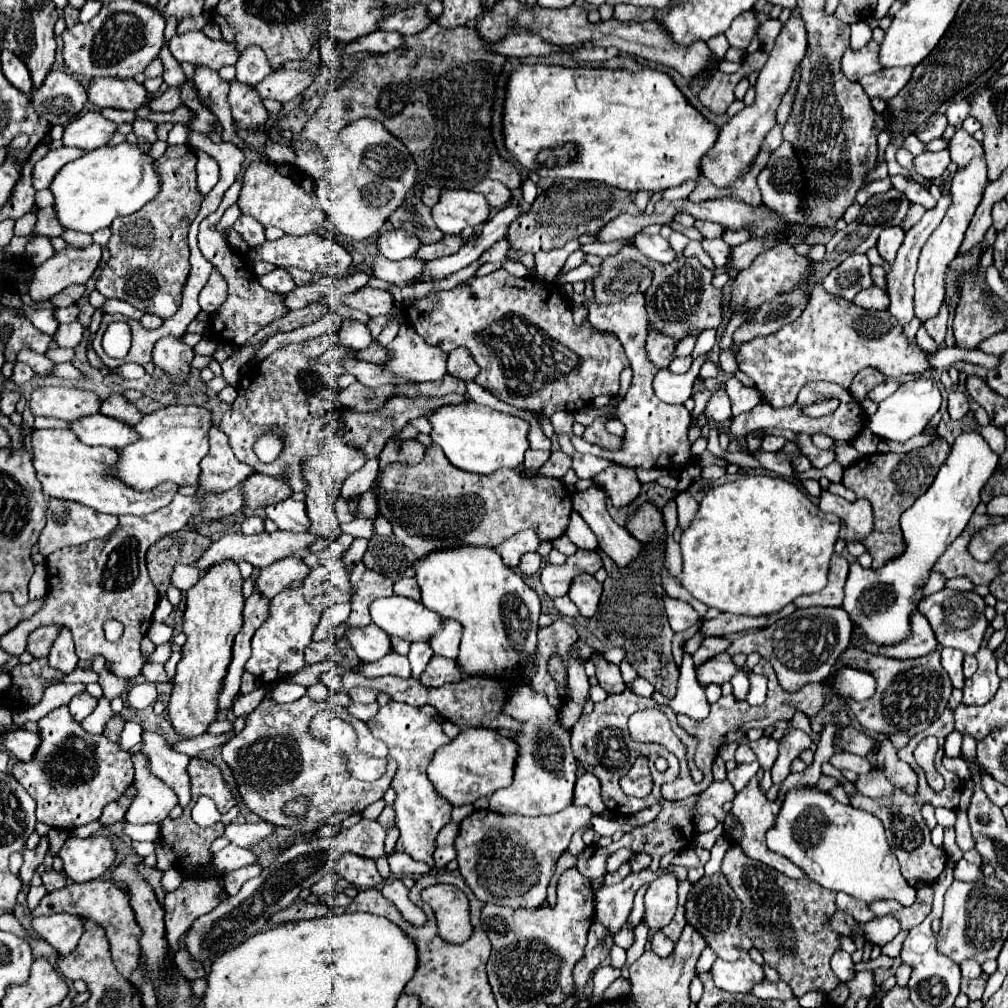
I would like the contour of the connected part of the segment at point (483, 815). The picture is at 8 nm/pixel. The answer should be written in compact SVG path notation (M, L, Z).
M571 804L559 814L553 816L537 816L537 818L527 818L519 814L493 814L491 810L477 810L463 818L459 826L459 836L455 838L455 848L457 848L457 862L459 862L459 872L473 890L473 894L485 902L485 904L499 904L499 906L509 906L509 908L539 908L545 902L545 890L547 884L555 872L555 862L557 858L567 850L571 836L577 830L587 828L593 812L585 806Z

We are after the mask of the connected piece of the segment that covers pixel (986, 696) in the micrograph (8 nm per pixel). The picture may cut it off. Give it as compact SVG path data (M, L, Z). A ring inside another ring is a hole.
M987 647L980 648L975 654L978 669L965 681L963 704L985 704L991 700L999 688L1001 679L997 675L997 659Z

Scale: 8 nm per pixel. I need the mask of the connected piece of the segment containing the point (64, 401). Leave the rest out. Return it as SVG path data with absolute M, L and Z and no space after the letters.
M45 386L45 388L33 390L29 408L33 416L77 422L77 418L95 414L99 410L99 398L89 390Z

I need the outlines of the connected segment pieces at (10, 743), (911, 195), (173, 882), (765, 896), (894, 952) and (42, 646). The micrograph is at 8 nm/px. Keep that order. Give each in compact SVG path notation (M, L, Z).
M13 730L5 736L3 746L21 762L29 762L33 758L33 750L37 750L39 734L27 732L27 730Z
M897 174L897 176L889 176L889 178L891 178L893 188L901 190L913 204L921 204L925 210L929 210L929 208L933 208L933 206L937 204L937 200L929 194L929 190L923 188L917 180L913 180L913 178L905 178L905 176L901 176L901 174Z
M167 870L165 874L163 874L163 878L161 878L161 886L163 886L163 890L165 892L173 892L173 890L177 890L177 886L181 886L181 882L183 882L183 878L181 878L181 874L177 872L177 870Z
M737 842L729 844L721 872L743 904L739 918L741 932L753 940L765 962L779 972L781 980L793 988L797 998L809 990L829 994L841 984L829 966L835 948L839 948L839 934L825 926L825 920L837 912L831 890L817 886L817 882L787 878L753 858L745 858Z
M901 930L889 944L885 944L883 948L881 948L881 952L883 954L887 954L887 956L891 956L891 958L895 958L895 956L899 956L899 952L901 952L901 944L903 944L903 940L907 938L907 930Z
M51 624L51 626L39 626L37 630L33 630L33 634L29 634L27 638L27 652L33 658L45 658L49 654L49 646L53 644L53 640L59 634L59 626Z

